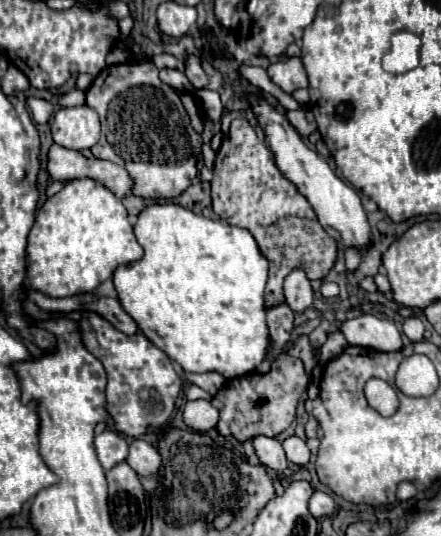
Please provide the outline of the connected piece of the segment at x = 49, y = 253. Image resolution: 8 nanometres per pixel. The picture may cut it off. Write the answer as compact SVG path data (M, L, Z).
M92 178L70 180L36 212L26 248L28 284L50 298L88 294L108 280L120 264L136 262L142 254L122 200Z

